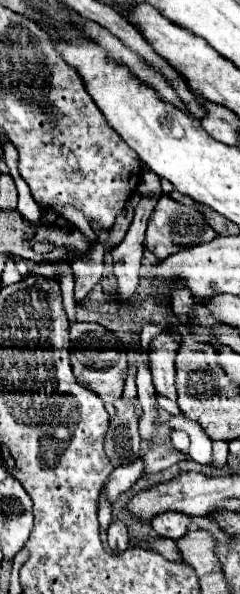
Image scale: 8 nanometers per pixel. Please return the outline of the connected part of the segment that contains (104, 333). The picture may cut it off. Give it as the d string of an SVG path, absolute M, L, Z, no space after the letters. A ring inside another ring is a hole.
M76 322L70 326L70 362L76 380L90 390L96 390L98 396L122 396L122 386L128 374L128 360L124 348L112 348L108 344L120 344L120 340L108 328L94 322ZM104 344L104 346L94 346Z

